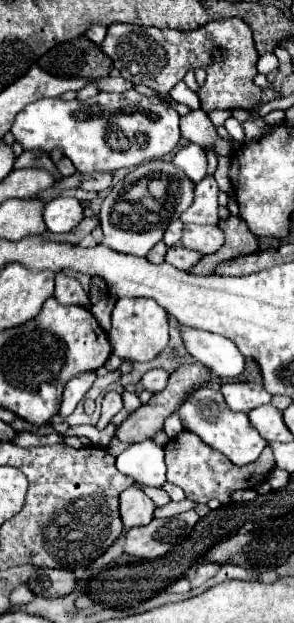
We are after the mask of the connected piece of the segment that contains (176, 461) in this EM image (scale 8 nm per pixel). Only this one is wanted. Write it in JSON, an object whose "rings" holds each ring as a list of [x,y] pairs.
{"rings":[[[186,429],[180,431],[174,439],[170,439],[164,449],[166,449],[166,465],[168,465],[166,479],[170,483],[178,485],[180,489],[184,489],[186,497],[196,501],[196,503],[208,503],[210,499],[218,499],[222,505],[232,503],[232,493],[234,491],[258,487],[268,477],[272,467],[276,465],[270,445],[262,451],[260,459],[256,459],[250,465],[238,467],[226,455],[214,451],[212,447],[202,443],[202,439],[198,435],[190,433]]]}

